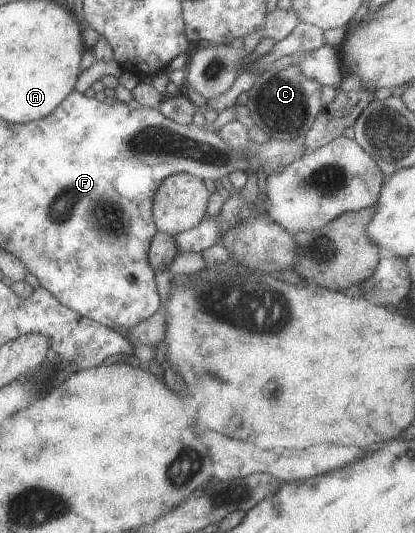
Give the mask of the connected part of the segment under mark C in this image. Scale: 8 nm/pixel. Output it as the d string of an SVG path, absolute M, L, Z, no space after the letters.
M298 63L287 66L279 73L262 73L248 91L247 106L251 108L257 126L271 138L291 141L306 138L318 115L325 110L322 101L322 83L308 78Z

